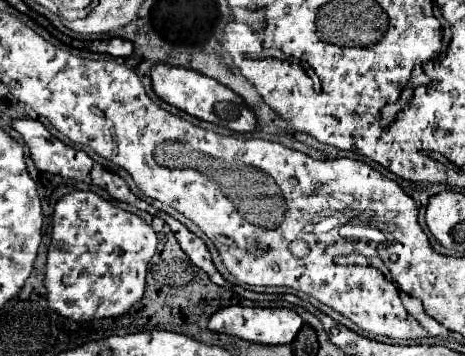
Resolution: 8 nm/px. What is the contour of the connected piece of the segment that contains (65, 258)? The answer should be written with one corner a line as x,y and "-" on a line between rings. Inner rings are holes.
70,192
58,200
52,216
52,242
46,260
46,300
52,310
74,322
90,322
94,318
114,318
126,314
144,298
146,274
156,254
156,232
140,216
126,212
94,192

